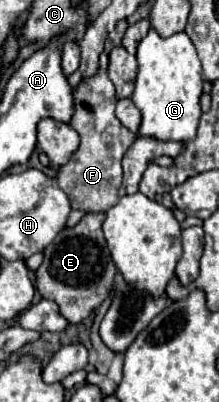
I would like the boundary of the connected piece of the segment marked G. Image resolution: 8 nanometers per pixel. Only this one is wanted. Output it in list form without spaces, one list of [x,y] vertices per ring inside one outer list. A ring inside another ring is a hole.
[[[154,30],[138,44],[138,78],[132,102],[142,112],[140,136],[156,138],[162,142],[196,138],[196,126],[200,120],[200,94],[202,94],[202,66],[196,56],[196,48],[190,38],[180,32],[170,38],[160,38]]]

